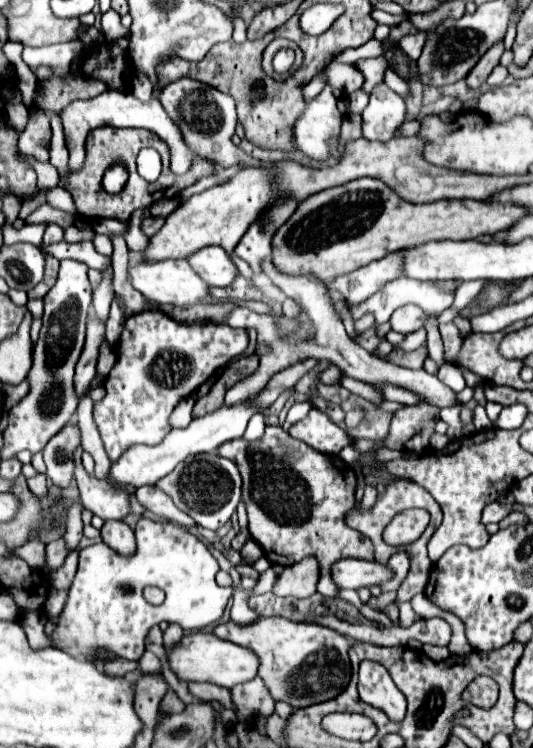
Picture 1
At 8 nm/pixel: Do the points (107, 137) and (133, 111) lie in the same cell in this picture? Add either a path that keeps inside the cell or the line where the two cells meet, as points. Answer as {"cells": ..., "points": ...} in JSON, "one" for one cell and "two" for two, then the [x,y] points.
{"cells":"two","points":[[69,173],[79,172],[83,168],[88,134],[96,128],[112,127],[141,128],[158,135],[168,145],[170,170],[175,175],[183,175]]}

